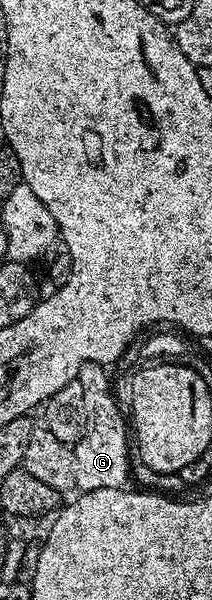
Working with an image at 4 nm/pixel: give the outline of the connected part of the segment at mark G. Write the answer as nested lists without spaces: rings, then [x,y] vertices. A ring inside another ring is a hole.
[[[85,364],[76,379],[79,386],[83,386],[83,403],[87,410],[87,426],[83,438],[72,445],[75,482],[81,492],[123,488],[130,483],[131,432],[126,417],[125,420],[121,417],[121,408],[113,397],[113,384],[105,372],[108,372],[106,365]]]

